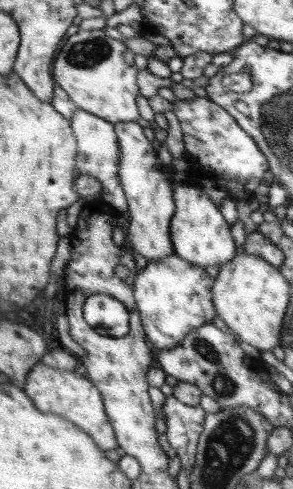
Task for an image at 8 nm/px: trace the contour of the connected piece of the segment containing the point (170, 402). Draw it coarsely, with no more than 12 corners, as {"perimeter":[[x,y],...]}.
{"perimeter":[[165,397],[166,436],[184,469],[195,467],[207,412]]}

